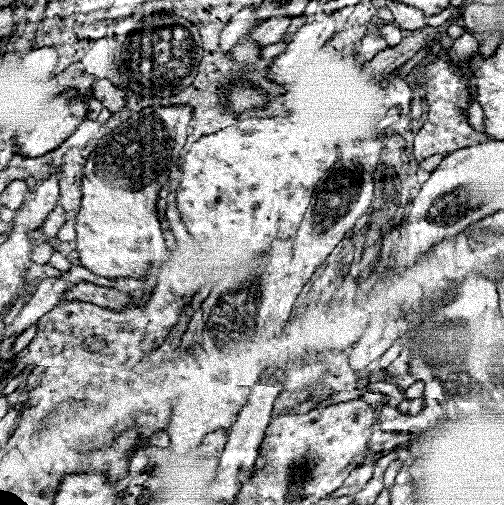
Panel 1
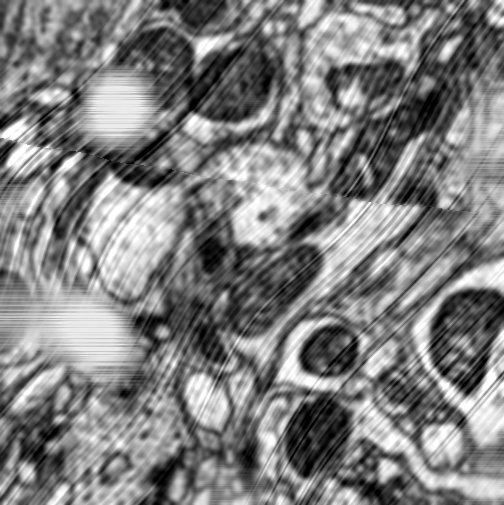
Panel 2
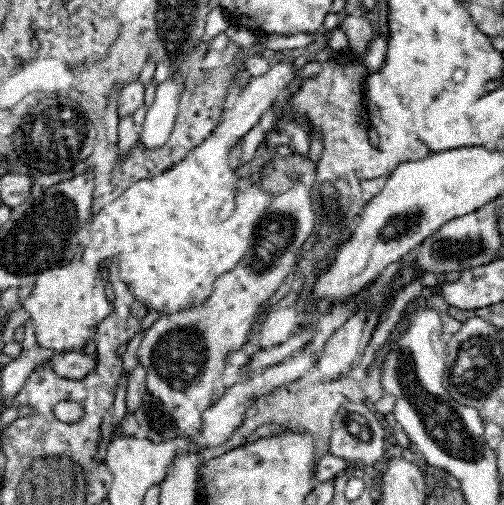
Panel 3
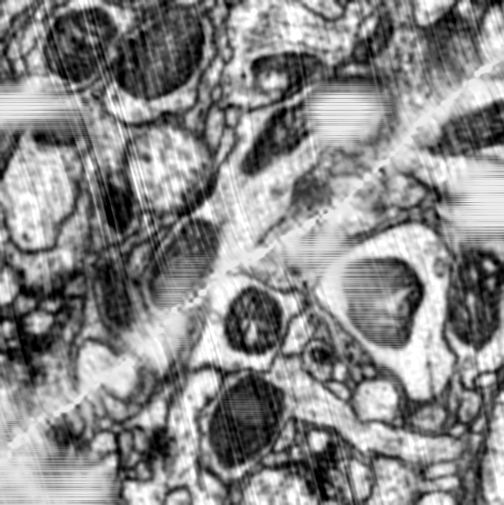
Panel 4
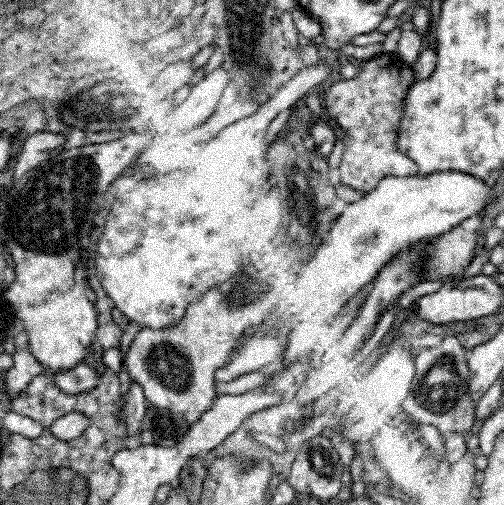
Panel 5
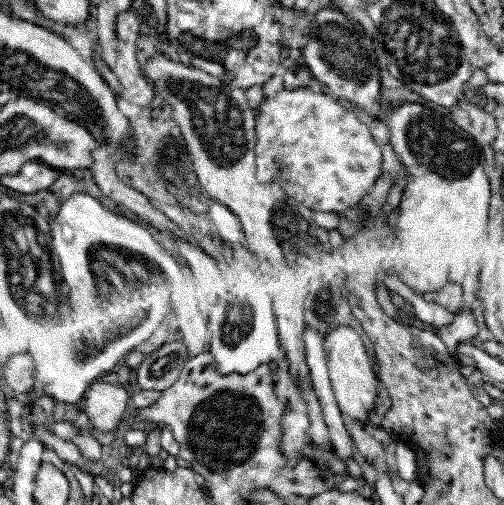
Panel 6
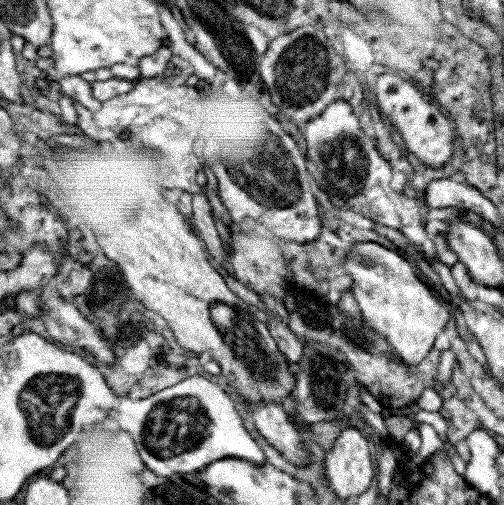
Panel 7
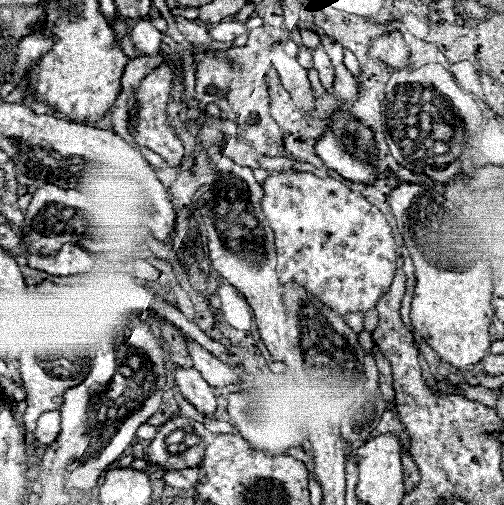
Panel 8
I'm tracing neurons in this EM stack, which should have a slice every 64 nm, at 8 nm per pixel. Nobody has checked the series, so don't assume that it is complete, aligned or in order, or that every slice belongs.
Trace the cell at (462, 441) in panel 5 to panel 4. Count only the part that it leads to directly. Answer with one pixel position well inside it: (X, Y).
(470, 401)

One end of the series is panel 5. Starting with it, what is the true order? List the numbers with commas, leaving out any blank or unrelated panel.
5, 3, 1, 8, 6, 2, 4, 7

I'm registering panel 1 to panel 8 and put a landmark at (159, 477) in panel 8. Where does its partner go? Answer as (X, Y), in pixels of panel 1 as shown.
(422, 436)

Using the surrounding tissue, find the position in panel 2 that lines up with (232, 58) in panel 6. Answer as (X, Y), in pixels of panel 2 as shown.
(351, 94)

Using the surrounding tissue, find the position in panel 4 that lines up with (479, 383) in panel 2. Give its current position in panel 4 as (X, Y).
(408, 350)

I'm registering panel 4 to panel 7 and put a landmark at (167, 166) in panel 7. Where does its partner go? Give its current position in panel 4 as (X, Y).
(255, 82)

